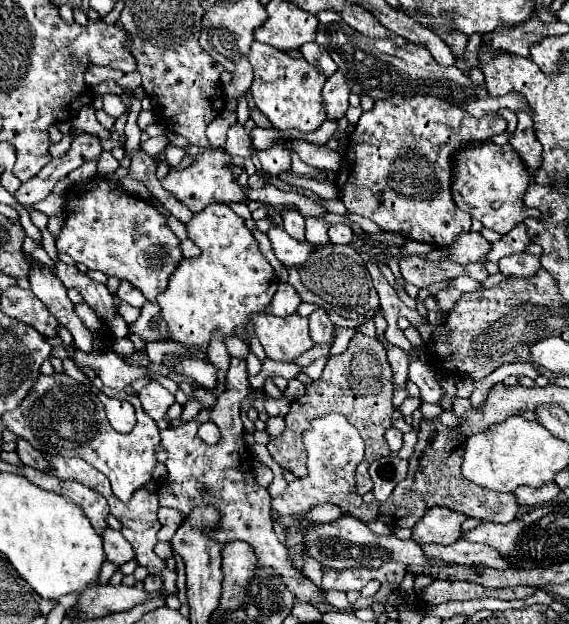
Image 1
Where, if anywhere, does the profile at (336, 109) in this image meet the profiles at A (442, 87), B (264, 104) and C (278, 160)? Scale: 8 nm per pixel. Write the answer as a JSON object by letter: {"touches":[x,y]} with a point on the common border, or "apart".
{"A":{"touches":[344,80]},"B":{"touches":[320,99]},"C":"apart"}

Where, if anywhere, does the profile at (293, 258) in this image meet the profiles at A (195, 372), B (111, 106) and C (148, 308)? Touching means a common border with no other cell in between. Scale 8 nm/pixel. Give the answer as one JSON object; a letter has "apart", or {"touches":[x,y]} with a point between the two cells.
{"A":"apart","B":"apart","C":"apart"}

